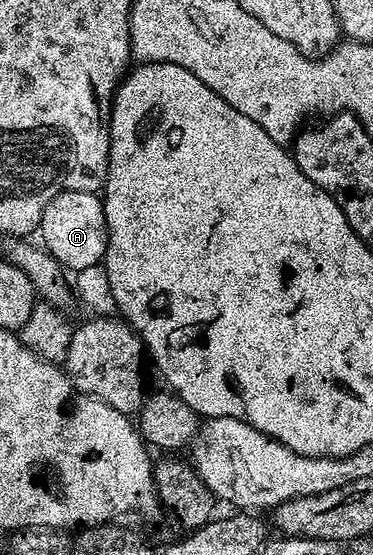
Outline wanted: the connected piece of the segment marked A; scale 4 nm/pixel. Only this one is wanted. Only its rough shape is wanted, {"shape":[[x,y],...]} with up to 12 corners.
{"shape":[[59,191],[38,235],[61,268],[100,265],[103,198]]}

